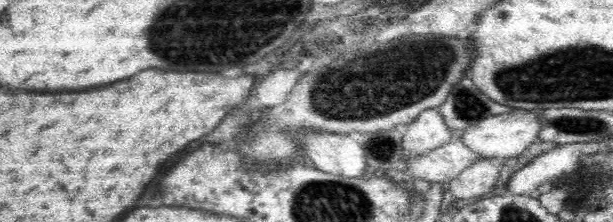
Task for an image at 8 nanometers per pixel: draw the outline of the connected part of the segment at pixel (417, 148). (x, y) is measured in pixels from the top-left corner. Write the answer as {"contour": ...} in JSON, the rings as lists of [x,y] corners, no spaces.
{"contour":[[[438,109],[424,111],[414,122],[406,126],[402,138],[403,158],[420,156],[430,149],[438,149],[454,138]]]}

